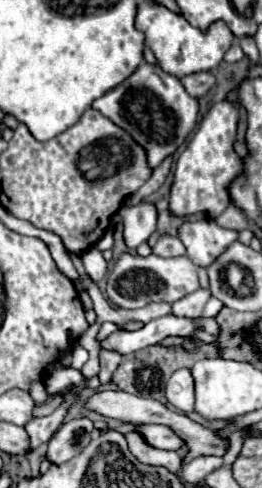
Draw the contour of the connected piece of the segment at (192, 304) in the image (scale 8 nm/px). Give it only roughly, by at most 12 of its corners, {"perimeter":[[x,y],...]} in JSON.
{"perimeter":[[209,289],[173,303],[173,315],[199,317],[209,301]]}

